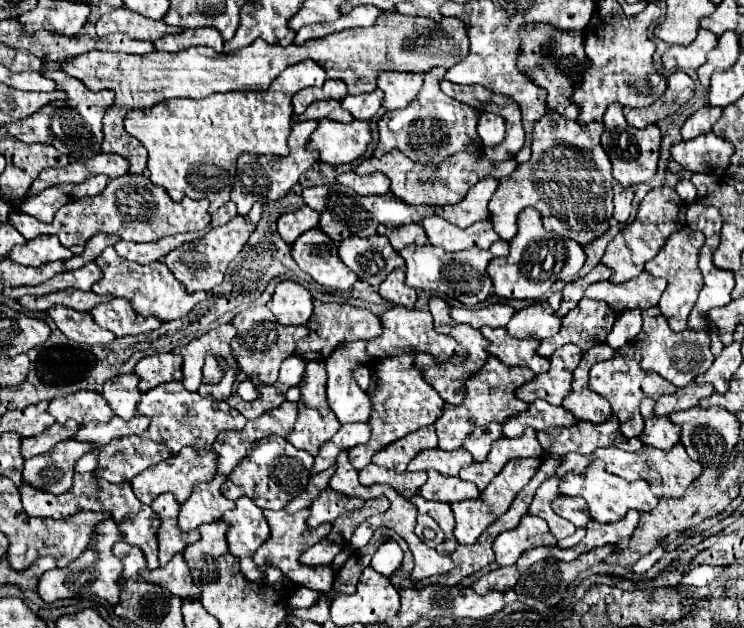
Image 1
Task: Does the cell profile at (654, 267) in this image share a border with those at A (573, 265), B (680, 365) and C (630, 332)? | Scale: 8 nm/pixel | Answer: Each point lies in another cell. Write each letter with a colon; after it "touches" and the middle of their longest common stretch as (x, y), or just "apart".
A: apart
B: touches (676, 330)
C: apart

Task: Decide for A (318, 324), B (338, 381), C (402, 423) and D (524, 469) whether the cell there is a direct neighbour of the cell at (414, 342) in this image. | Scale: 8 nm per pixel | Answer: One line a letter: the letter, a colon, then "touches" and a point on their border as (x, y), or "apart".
A: touches (381, 332)
B: touches (367, 352)
C: touches (393, 356)
D: apart

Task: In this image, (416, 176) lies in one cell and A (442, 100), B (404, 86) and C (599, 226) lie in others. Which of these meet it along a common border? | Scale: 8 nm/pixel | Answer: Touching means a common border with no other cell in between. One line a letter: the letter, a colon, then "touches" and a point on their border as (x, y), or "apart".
A: touches (426, 161)
B: apart
C: touches (510, 175)

